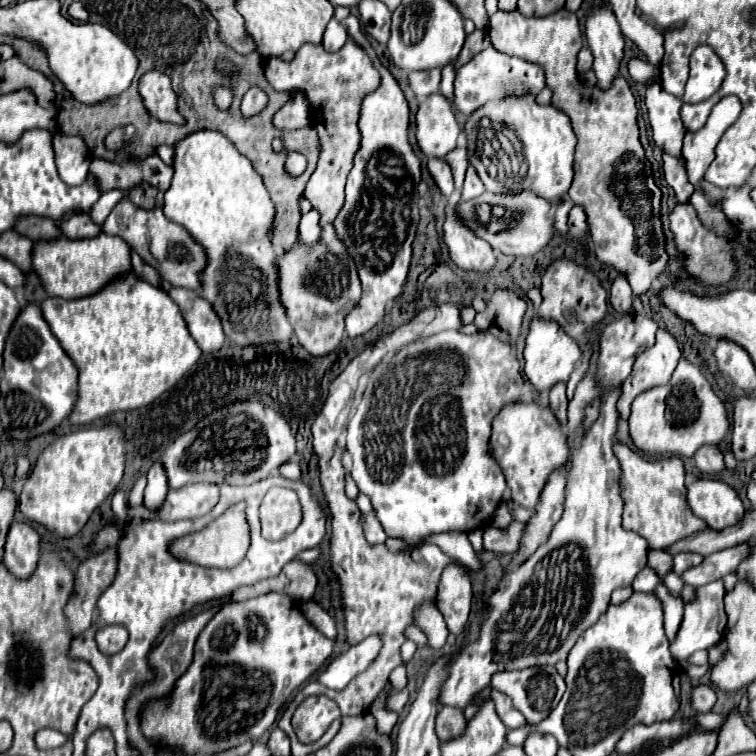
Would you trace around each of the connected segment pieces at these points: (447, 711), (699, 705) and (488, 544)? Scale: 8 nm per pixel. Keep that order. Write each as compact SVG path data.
M442 706L436 716L436 734L440 740L450 740L458 734L462 734L466 726L464 714L460 708L454 706Z
M706 684L694 686L694 690L692 690L692 708L694 708L694 712L706 714L714 708L714 704L716 704L716 692L710 686L706 686Z
M510 522L508 528L496 528L496 526L486 526L484 530L484 550L494 552L498 556L512 554L512 550L518 550L520 536L522 536L522 522Z

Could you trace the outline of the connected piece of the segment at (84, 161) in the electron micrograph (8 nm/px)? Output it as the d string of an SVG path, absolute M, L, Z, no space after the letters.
M54 136L54 158L62 180L72 180L72 186L80 186L88 176L88 164L92 154L86 150L82 138L78 136Z

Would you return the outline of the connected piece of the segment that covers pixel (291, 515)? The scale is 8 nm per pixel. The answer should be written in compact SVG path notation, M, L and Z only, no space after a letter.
M270 488L260 506L262 536L280 540L300 524L300 502L288 488Z

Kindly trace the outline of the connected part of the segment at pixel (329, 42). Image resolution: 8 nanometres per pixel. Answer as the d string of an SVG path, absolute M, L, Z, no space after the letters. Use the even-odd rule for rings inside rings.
M332 18L332 20L328 22L326 32L324 32L324 38L322 38L322 46L324 46L324 50L328 50L328 52L336 52L336 50L340 50L340 48L344 46L346 40L348 40L346 26Z

